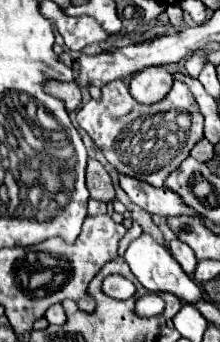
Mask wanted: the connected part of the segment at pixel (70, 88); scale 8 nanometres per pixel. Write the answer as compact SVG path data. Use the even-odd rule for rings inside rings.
M48 80L44 84L44 90L48 90L48 94L52 94L54 98L60 98L68 112L74 112L78 108L78 104L80 104L80 88L74 82Z

